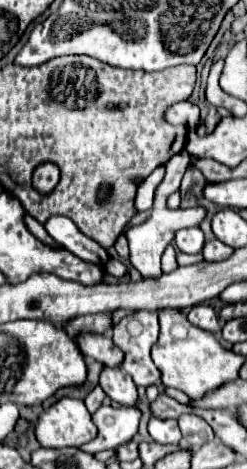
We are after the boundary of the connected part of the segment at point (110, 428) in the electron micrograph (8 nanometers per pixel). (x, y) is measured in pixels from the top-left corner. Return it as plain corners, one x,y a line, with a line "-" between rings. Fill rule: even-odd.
102,405
92,417
98,427
98,437
86,443
90,453
98,453
104,449
116,449
138,433
140,411
136,407

